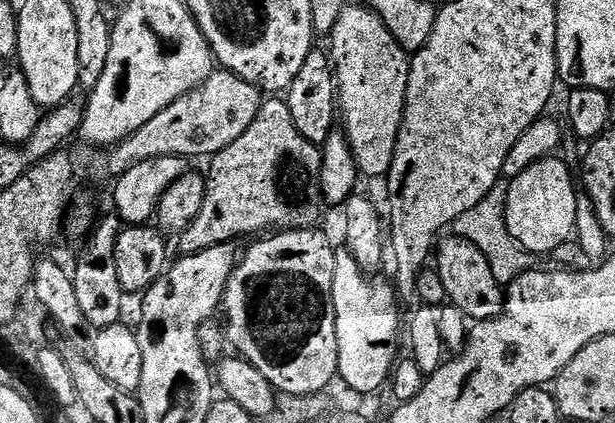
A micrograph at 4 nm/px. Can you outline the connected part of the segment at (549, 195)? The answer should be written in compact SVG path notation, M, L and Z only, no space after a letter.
M550 156L541 162L531 164L531 168L519 172L519 176L509 182L505 216L507 232L511 232L511 236L532 255L552 255L560 245L574 237L573 229L577 226L577 190L579 194L574 171L573 174L569 171L568 164L561 156Z

